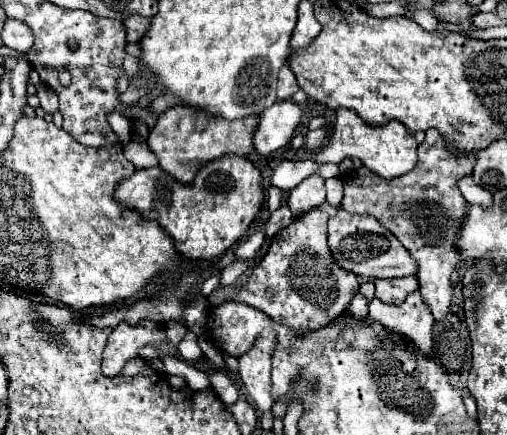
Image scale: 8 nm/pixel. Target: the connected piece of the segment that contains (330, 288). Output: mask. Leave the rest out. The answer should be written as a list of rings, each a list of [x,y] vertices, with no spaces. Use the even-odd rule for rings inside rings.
[[[318,208],[302,214],[296,224],[294,224],[294,232],[290,232],[288,238],[282,238],[282,234],[274,236],[268,254],[262,258],[262,262],[254,268],[248,284],[244,284],[244,288],[238,292],[234,286],[228,288],[218,288],[216,292],[210,294],[210,304],[218,306],[226,300],[238,300],[244,304],[250,304],[252,308],[268,314],[274,322],[292,328],[296,334],[308,334],[314,332],[330,322],[334,322],[336,318],[340,318],[346,308],[350,306],[354,294],[358,292],[358,276],[342,270],[332,258],[330,258],[330,250],[326,246],[326,222],[328,222],[328,214],[320,212]]]

